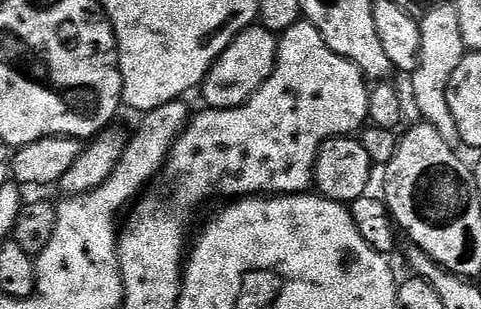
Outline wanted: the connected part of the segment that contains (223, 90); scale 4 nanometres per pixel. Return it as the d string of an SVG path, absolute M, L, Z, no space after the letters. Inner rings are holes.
M260 25L240 31L231 41L231 45L223 49L223 53L217 58L215 65L207 73L205 82L199 88L199 95L205 98L204 106L222 111L246 103L263 85L263 81L271 77L275 69L277 40L278 36L274 32Z

